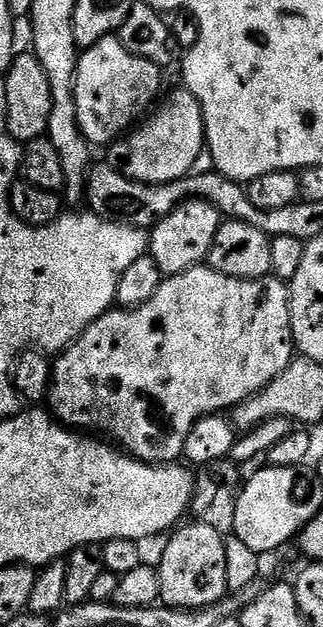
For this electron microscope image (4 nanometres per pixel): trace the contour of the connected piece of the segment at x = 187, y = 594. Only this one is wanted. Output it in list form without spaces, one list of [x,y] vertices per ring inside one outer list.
[[[186,525],[169,534],[170,542],[156,568],[160,575],[160,601],[174,609],[203,609],[227,596],[226,537],[214,525]]]

